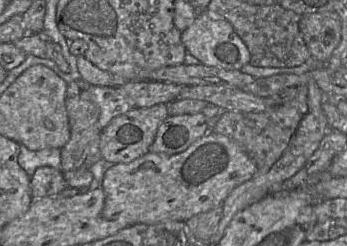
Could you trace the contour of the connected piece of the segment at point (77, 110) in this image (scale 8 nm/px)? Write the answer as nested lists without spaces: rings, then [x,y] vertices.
[[[74,81],[68,83],[65,105],[69,119],[71,136],[61,150],[61,172],[63,174],[75,173],[76,171],[88,170],[101,158],[99,148],[101,129],[99,127],[99,107],[91,101],[81,98],[84,82]]]

